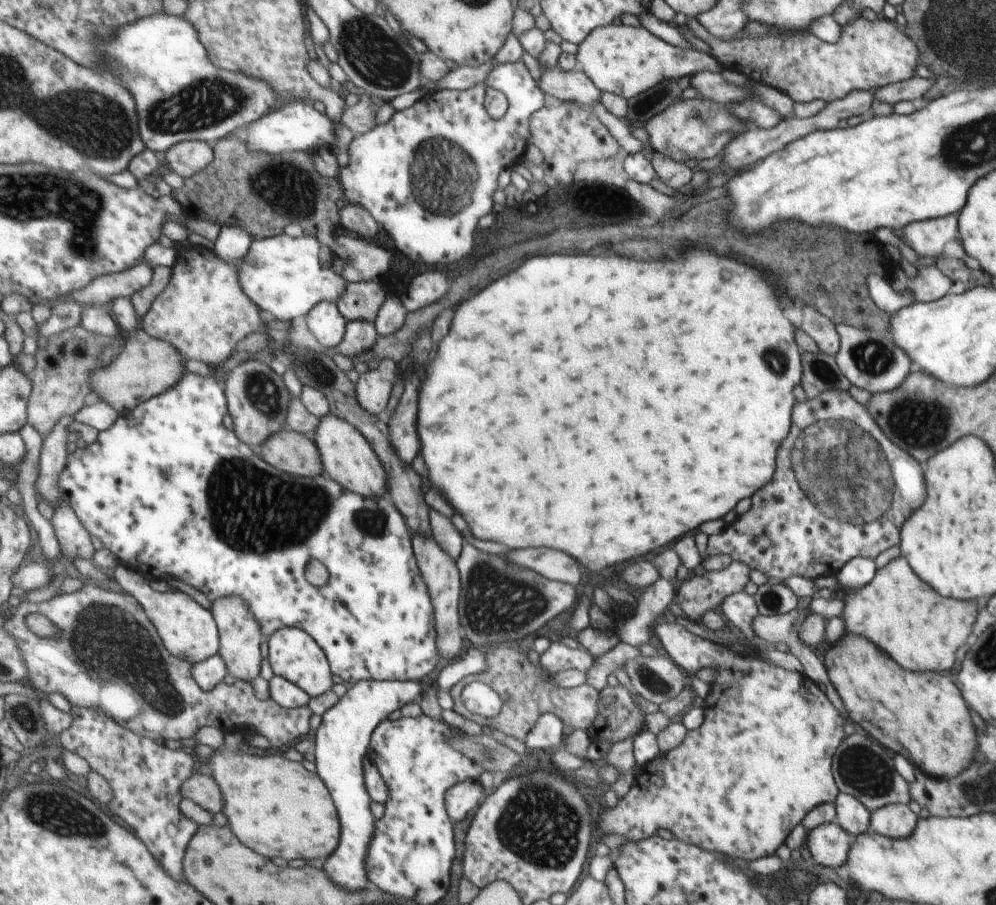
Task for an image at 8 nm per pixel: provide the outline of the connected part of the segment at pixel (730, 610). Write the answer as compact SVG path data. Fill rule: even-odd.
M746 592L731 594L721 604L725 620L731 622L745 636L748 642L754 639L752 623L759 616L758 603L755 598Z

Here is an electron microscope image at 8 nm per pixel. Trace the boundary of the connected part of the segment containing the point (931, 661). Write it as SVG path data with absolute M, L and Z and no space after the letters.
M902 555L900 558L892 560L886 568L880 568L868 586L847 594L844 602L846 602L846 606L844 606L841 618L844 618L844 624L846 624L845 632L868 638L878 650L884 650L886 654L890 654L892 660L898 660L900 666L910 668L910 670L948 670L948 668L952 668L952 664L956 660L956 650L968 640L968 636L972 632L972 624L976 622L976 604L974 602L964 604L962 600L952 600L952 598L946 600L944 596L936 594L934 590L930 592L928 583L916 574L911 563Z

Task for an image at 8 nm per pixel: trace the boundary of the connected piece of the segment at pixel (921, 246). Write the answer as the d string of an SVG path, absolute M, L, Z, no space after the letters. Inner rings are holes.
M943 216L922 222L910 222L898 233L900 238L920 256L942 255L944 246L958 234L956 216Z

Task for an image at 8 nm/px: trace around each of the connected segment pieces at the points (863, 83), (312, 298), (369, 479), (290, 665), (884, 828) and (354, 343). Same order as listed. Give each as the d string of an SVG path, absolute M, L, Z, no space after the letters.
M879 15L874 22L859 18L858 21L851 22L842 28L842 36L838 42L827 43L814 34L776 34L772 31L769 36L764 38L751 38L747 34L738 34L734 37L716 38L712 36L706 28L694 18L689 16L688 27L711 47L711 53L720 64L730 70L736 70L745 74L757 83L763 83L785 92L798 104L806 104L815 100L822 100L827 104L839 101L841 98L848 97L852 92L868 91L876 87L894 84L906 78L910 78L916 72L916 64L921 60L921 52L916 43L904 30L898 28L895 20L886 19Z
M287 234L276 238L257 239L250 254L240 261L240 278L246 294L262 310L271 312L279 320L293 322L306 317L322 302L336 302L348 292L350 281L339 274L337 267L324 266L320 261L323 242L316 236L304 234L293 238Z
M334 413L324 416L316 430L316 444L322 452L325 470L335 478L346 490L360 494L362 498L382 499L388 497L386 486L386 470L376 456L370 443L344 418Z
M282 628L276 634L272 634L269 641L269 662L276 675L291 680L294 684L303 688L312 697L330 692L336 684L334 670L332 670L327 651L320 646L316 639L308 634L307 630L300 628Z
M888 804L878 808L876 812L871 812L869 826L870 832L874 834L888 834L894 838L908 836L918 822L918 817L910 806L898 806L898 804Z
M352 320L349 323L348 332L344 342L336 352L340 352L348 358L358 357L374 346L377 332L374 328L374 322L368 320Z

